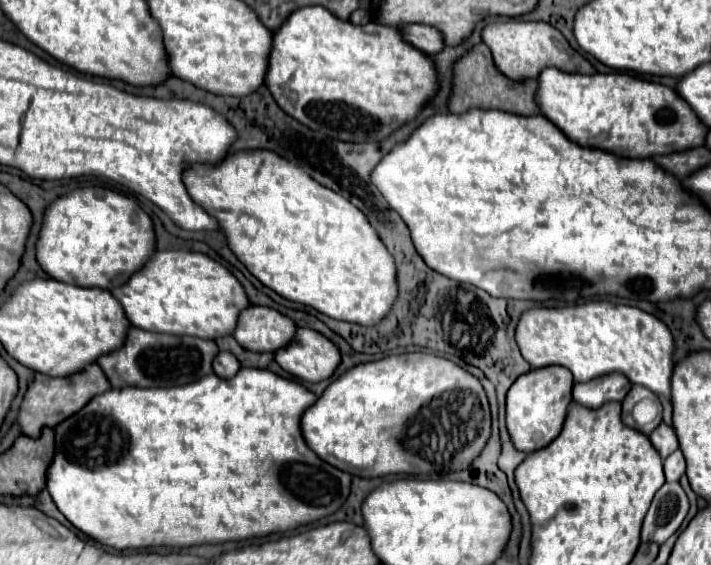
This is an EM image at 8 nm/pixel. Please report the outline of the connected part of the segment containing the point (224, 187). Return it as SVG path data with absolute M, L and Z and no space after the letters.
M268 149L230 153L214 169L202 169L202 165L190 169L186 173L186 189L218 221L218 229L226 235L228 247L246 269L284 299L310 305L332 319L358 325L376 325L390 311L398 295L396 265L364 213L280 155Z

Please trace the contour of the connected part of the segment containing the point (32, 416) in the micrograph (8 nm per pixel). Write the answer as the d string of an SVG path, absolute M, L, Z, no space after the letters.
M96 363L88 365L86 371L70 375L70 377L48 377L48 375L36 373L34 383L30 385L30 389L20 405L18 423L22 427L22 433L28 437L40 437L42 427L56 427L66 417L72 417L74 413L78 413L78 409L82 409L82 405L86 405L86 401L90 401L90 397L96 397L98 393L104 393L106 389L112 389L112 387Z

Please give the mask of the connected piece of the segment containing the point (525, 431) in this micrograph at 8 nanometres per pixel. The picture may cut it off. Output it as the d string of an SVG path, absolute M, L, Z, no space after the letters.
M548 365L546 369L532 369L514 381L506 397L506 423L516 449L524 453L538 451L546 447L562 431L566 409L572 401L572 385L568 369L558 365Z

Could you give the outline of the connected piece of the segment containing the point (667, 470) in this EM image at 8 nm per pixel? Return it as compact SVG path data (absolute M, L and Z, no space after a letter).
M676 449L670 457L664 459L664 475L666 481L678 481L684 475L686 463L684 463L684 455L680 449Z

